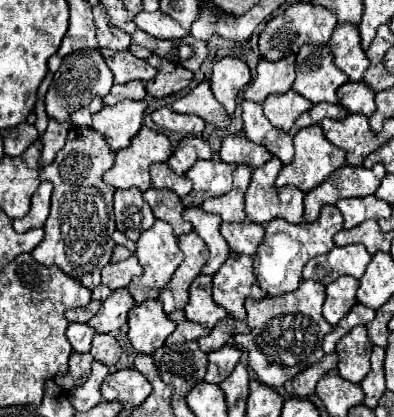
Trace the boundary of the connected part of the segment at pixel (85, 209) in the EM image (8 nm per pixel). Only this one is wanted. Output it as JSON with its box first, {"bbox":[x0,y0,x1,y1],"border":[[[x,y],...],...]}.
{"bbox":[32,126,116,290],"border":[[[74,126],[68,132],[66,146],[56,154],[56,160],[40,168],[40,180],[52,182],[54,192],[52,210],[44,224],[44,240],[32,250],[32,256],[44,266],[56,264],[90,290],[100,284],[100,272],[110,262],[114,248],[113,196],[116,189],[102,182],[102,174],[110,170],[112,164],[114,152],[108,148],[108,140],[104,140],[100,132],[94,132],[94,128]]]}

